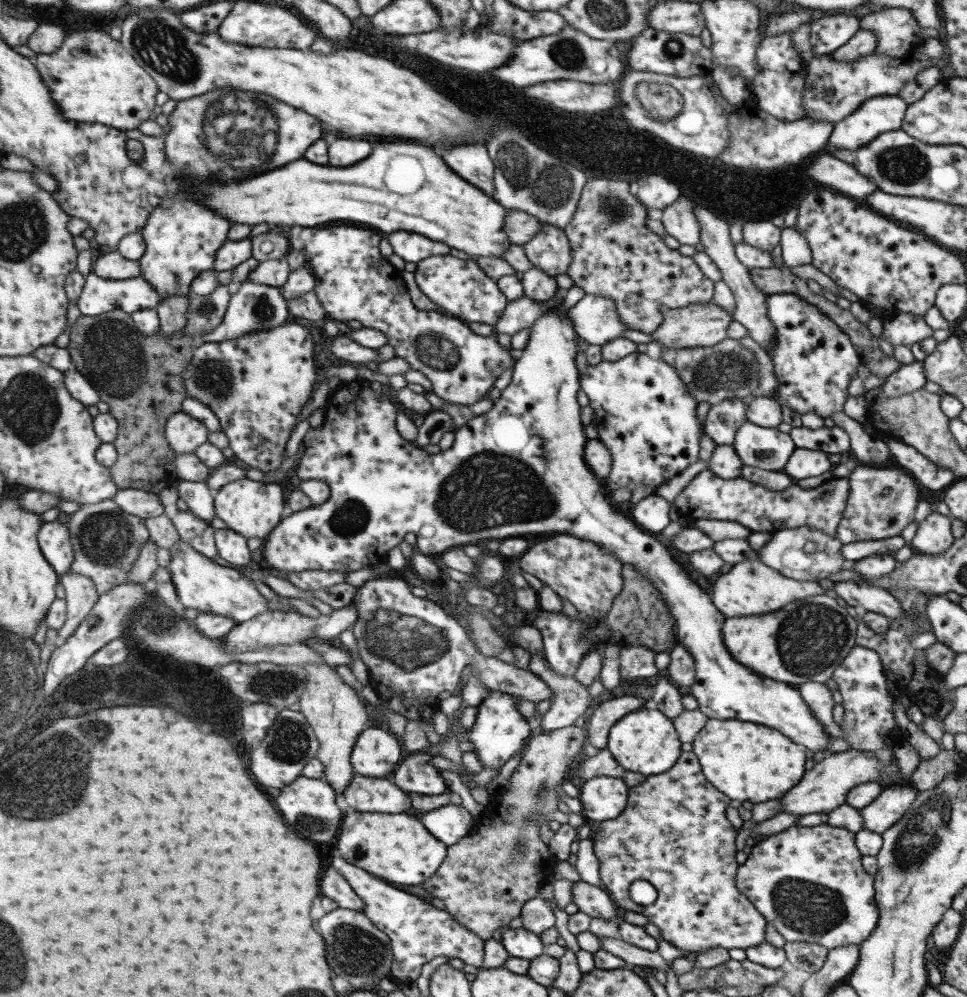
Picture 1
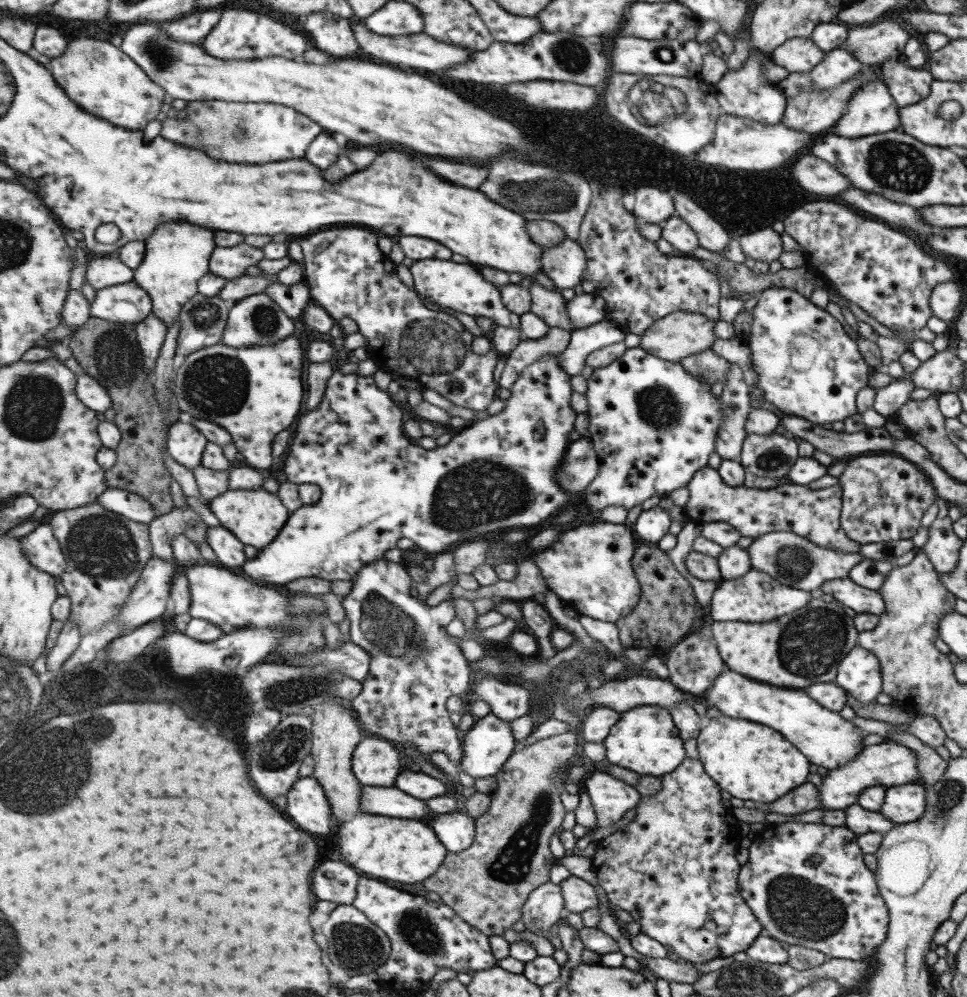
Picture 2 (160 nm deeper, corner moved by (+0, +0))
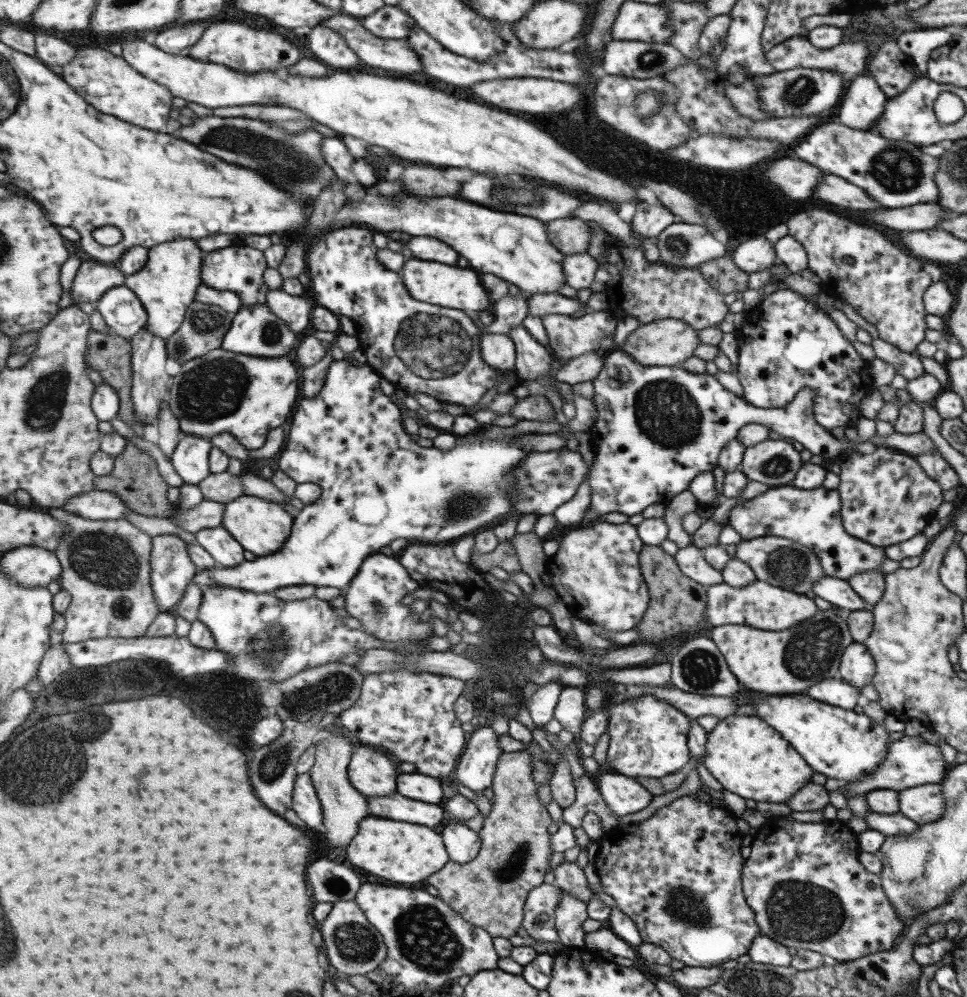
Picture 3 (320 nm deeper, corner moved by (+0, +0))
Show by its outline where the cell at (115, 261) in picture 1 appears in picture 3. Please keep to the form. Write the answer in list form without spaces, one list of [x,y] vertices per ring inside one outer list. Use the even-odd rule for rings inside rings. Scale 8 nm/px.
[[[83,261],[70,286],[73,304],[98,302],[108,290],[123,286],[126,276],[119,267],[106,266],[99,261]]]

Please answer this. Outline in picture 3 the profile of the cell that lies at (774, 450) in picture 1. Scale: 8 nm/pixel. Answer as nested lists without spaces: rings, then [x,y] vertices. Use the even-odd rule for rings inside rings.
[[[767,438],[743,451],[739,470],[748,480],[779,487],[793,480],[802,463],[799,447],[794,443],[782,438]]]

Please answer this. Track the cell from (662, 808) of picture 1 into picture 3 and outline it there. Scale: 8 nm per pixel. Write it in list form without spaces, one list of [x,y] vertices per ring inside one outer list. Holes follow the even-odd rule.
[[[695,793],[680,796],[638,823],[622,826],[608,825],[603,830],[597,844],[592,848],[594,852],[593,866],[599,877],[602,891],[611,896],[615,906],[635,923],[642,942],[660,946],[671,958],[683,962],[684,965],[712,967],[725,962],[725,960],[733,960],[741,954],[746,954],[751,941],[759,934],[759,927],[756,925],[753,911],[747,906],[742,893],[740,874],[744,859],[739,855],[742,833],[737,831],[735,819],[727,809],[719,809],[710,804],[699,802],[693,795]]]

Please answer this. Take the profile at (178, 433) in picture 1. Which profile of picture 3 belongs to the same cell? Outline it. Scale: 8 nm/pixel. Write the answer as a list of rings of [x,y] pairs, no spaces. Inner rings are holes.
[[[183,433],[170,460],[184,483],[198,485],[212,473],[210,467],[212,448],[213,443],[209,443],[207,439]]]

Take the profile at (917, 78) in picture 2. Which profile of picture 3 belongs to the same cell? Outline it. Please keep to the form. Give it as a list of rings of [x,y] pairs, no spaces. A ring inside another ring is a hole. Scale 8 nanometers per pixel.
[[[885,40],[868,60],[866,69],[887,98],[901,94],[911,82],[924,77],[899,51],[896,40]]]

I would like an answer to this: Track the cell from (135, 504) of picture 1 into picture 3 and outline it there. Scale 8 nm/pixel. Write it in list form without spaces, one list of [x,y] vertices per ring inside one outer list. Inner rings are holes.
[[[93,490],[69,499],[63,506],[67,512],[89,520],[120,520],[125,514],[134,511],[114,492]]]

